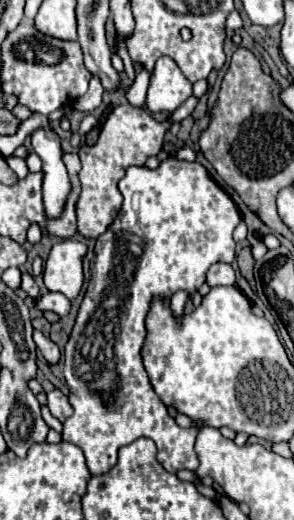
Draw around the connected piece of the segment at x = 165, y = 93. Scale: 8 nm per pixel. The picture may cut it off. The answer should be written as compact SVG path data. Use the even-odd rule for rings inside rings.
M162 56L154 68L145 107L150 112L174 112L188 96L192 96L192 84L172 58Z

